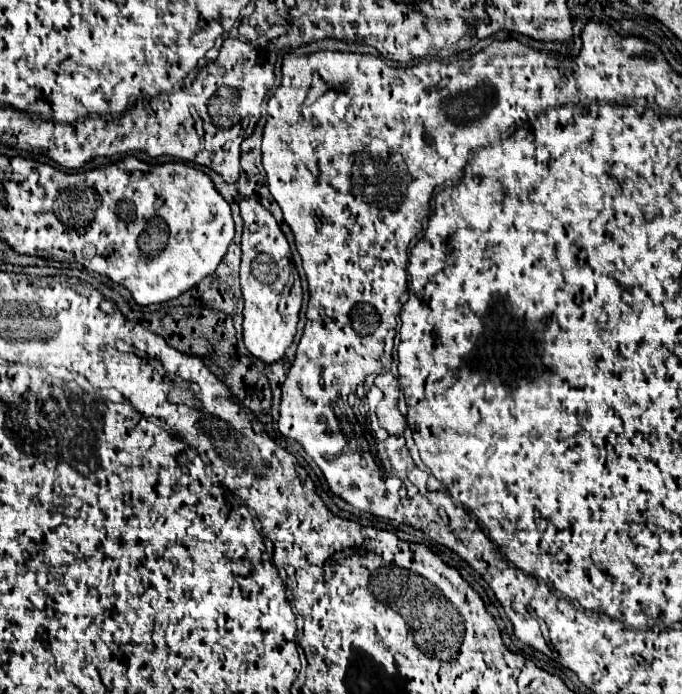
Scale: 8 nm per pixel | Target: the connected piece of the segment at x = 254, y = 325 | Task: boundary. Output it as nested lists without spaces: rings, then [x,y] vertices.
[[[247,199],[247,207],[241,207],[241,217],[245,221],[241,237],[241,293],[245,299],[243,343],[253,357],[275,363],[285,355],[295,337],[303,299],[301,283],[295,279],[297,275],[293,275],[291,249],[273,215],[257,199]]]

